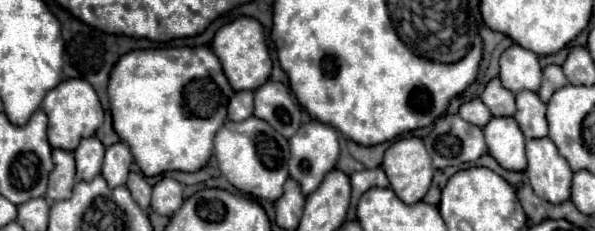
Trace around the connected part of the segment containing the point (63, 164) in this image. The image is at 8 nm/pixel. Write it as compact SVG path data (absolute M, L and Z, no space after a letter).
M54 150L52 158L54 158L54 170L50 174L46 200L48 202L66 200L68 196L72 196L72 188L74 188L74 182L76 182L74 180L74 176L76 176L74 154L64 152L64 150Z

